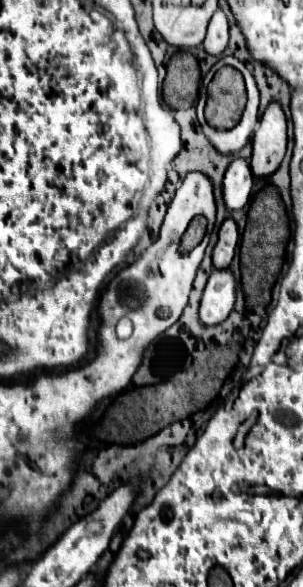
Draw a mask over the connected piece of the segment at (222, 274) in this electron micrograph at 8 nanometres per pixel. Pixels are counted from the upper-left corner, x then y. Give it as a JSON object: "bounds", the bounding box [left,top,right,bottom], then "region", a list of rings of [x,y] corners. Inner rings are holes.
{"bounds":[200,268,238,326],"region":[[[230,268],[214,270],[210,274],[200,302],[200,322],[204,326],[214,326],[228,318],[236,302],[236,288],[238,282]]]}

